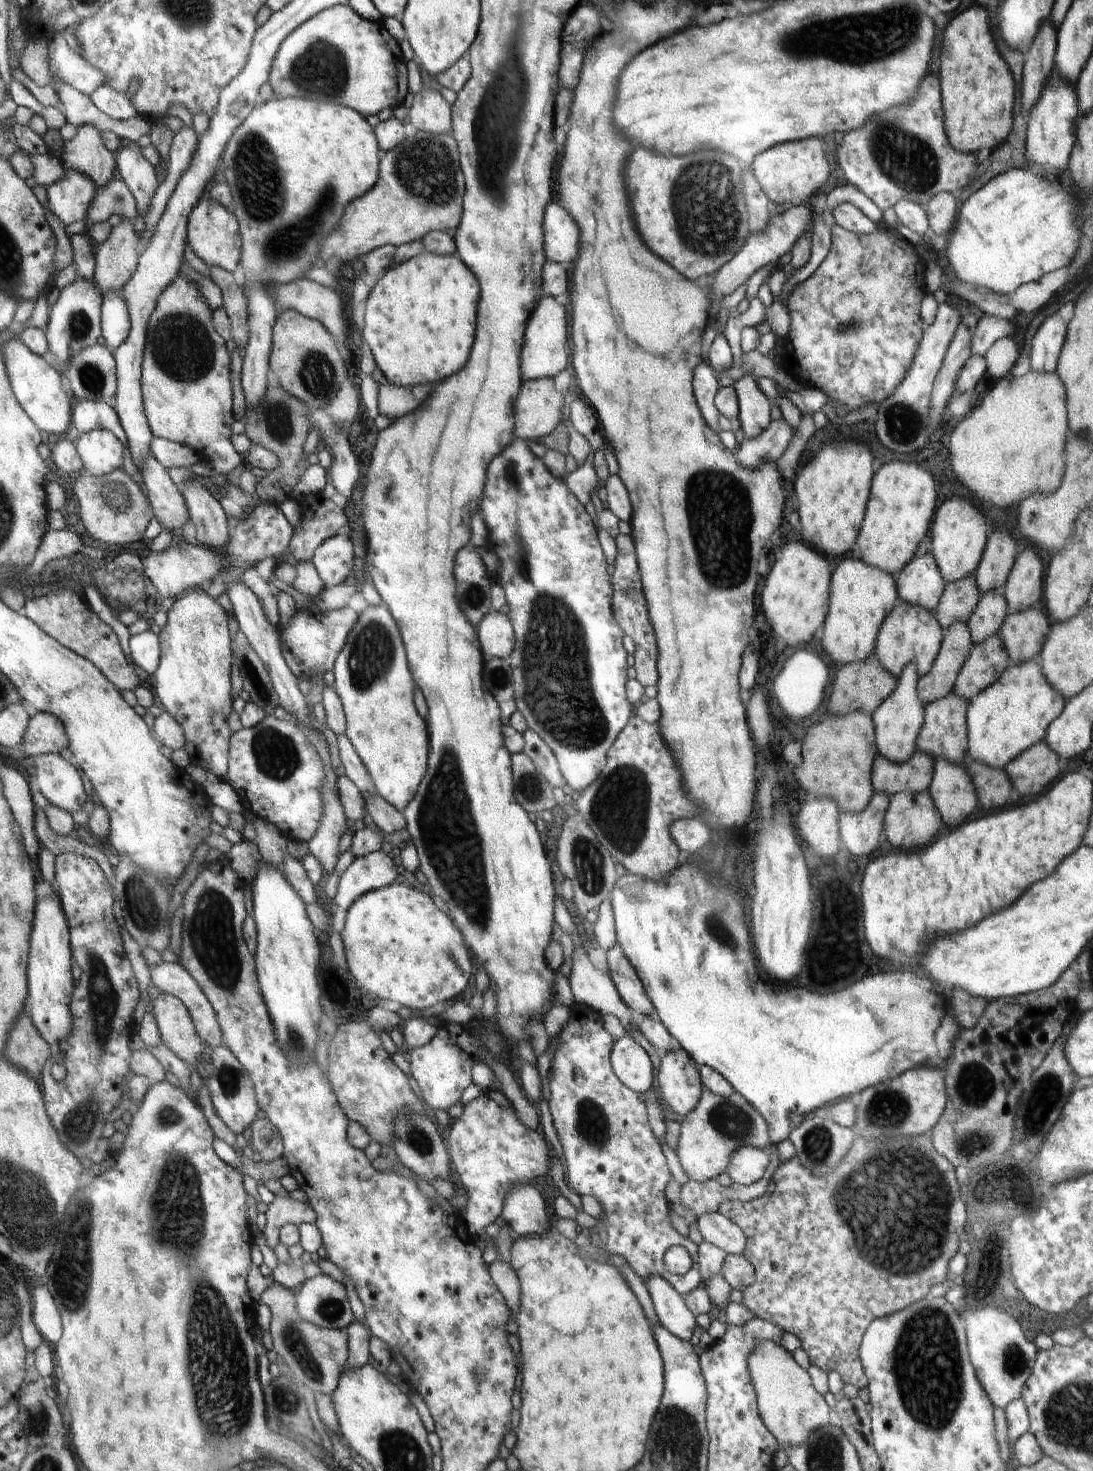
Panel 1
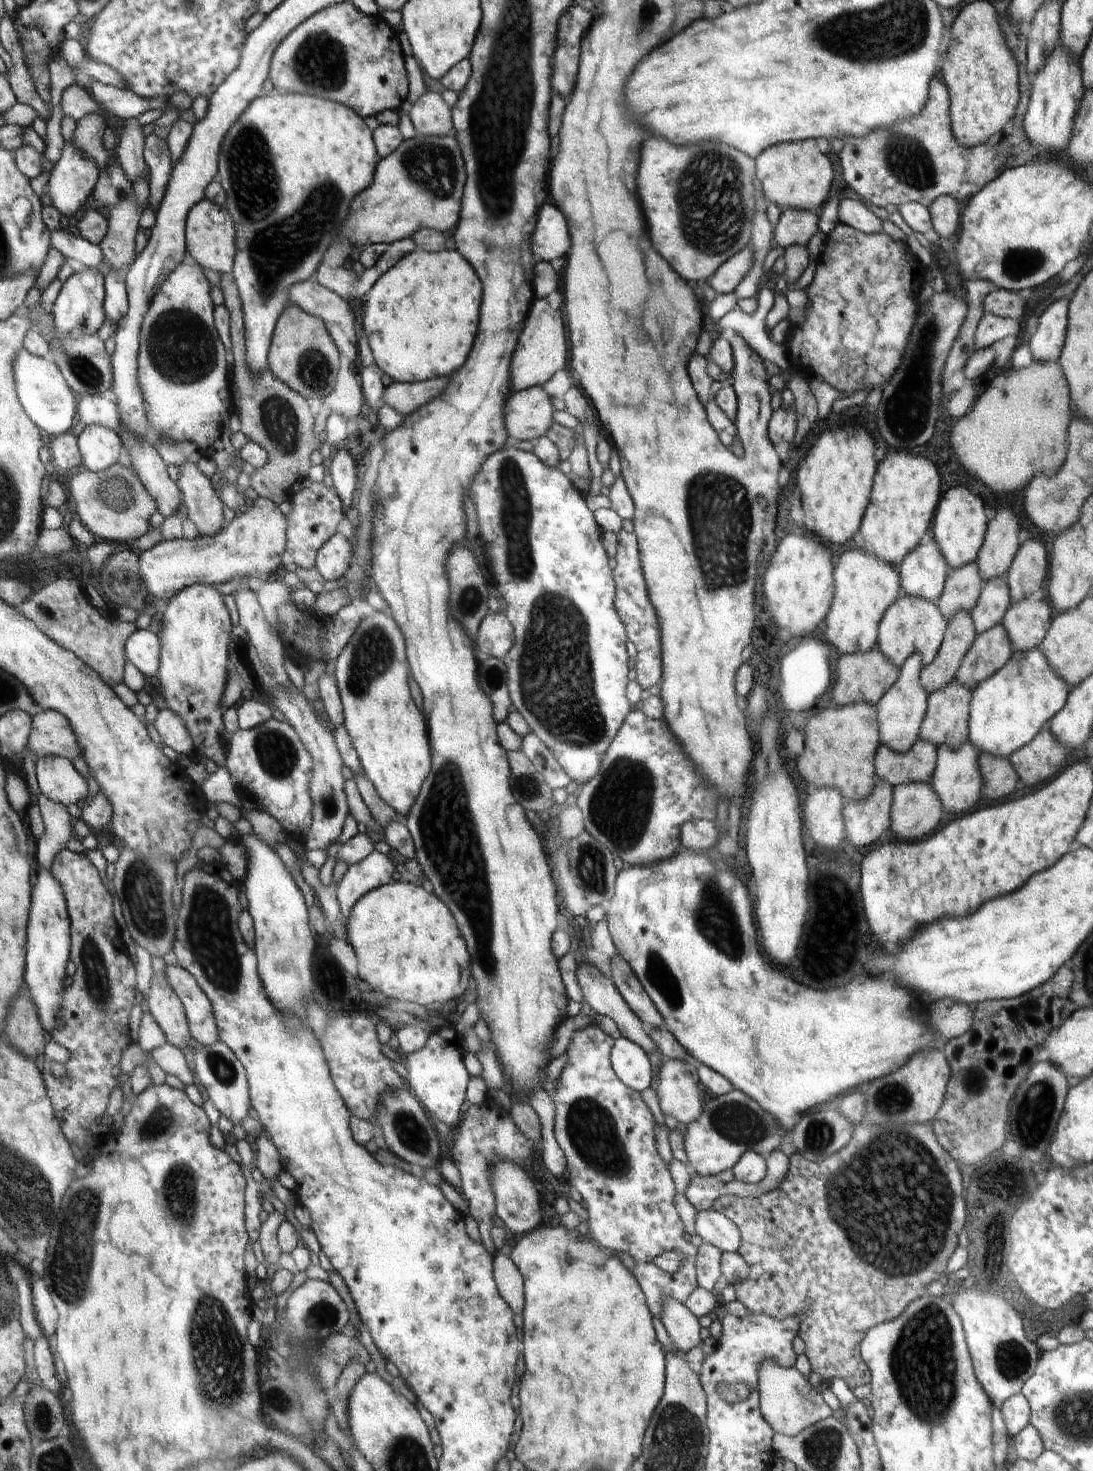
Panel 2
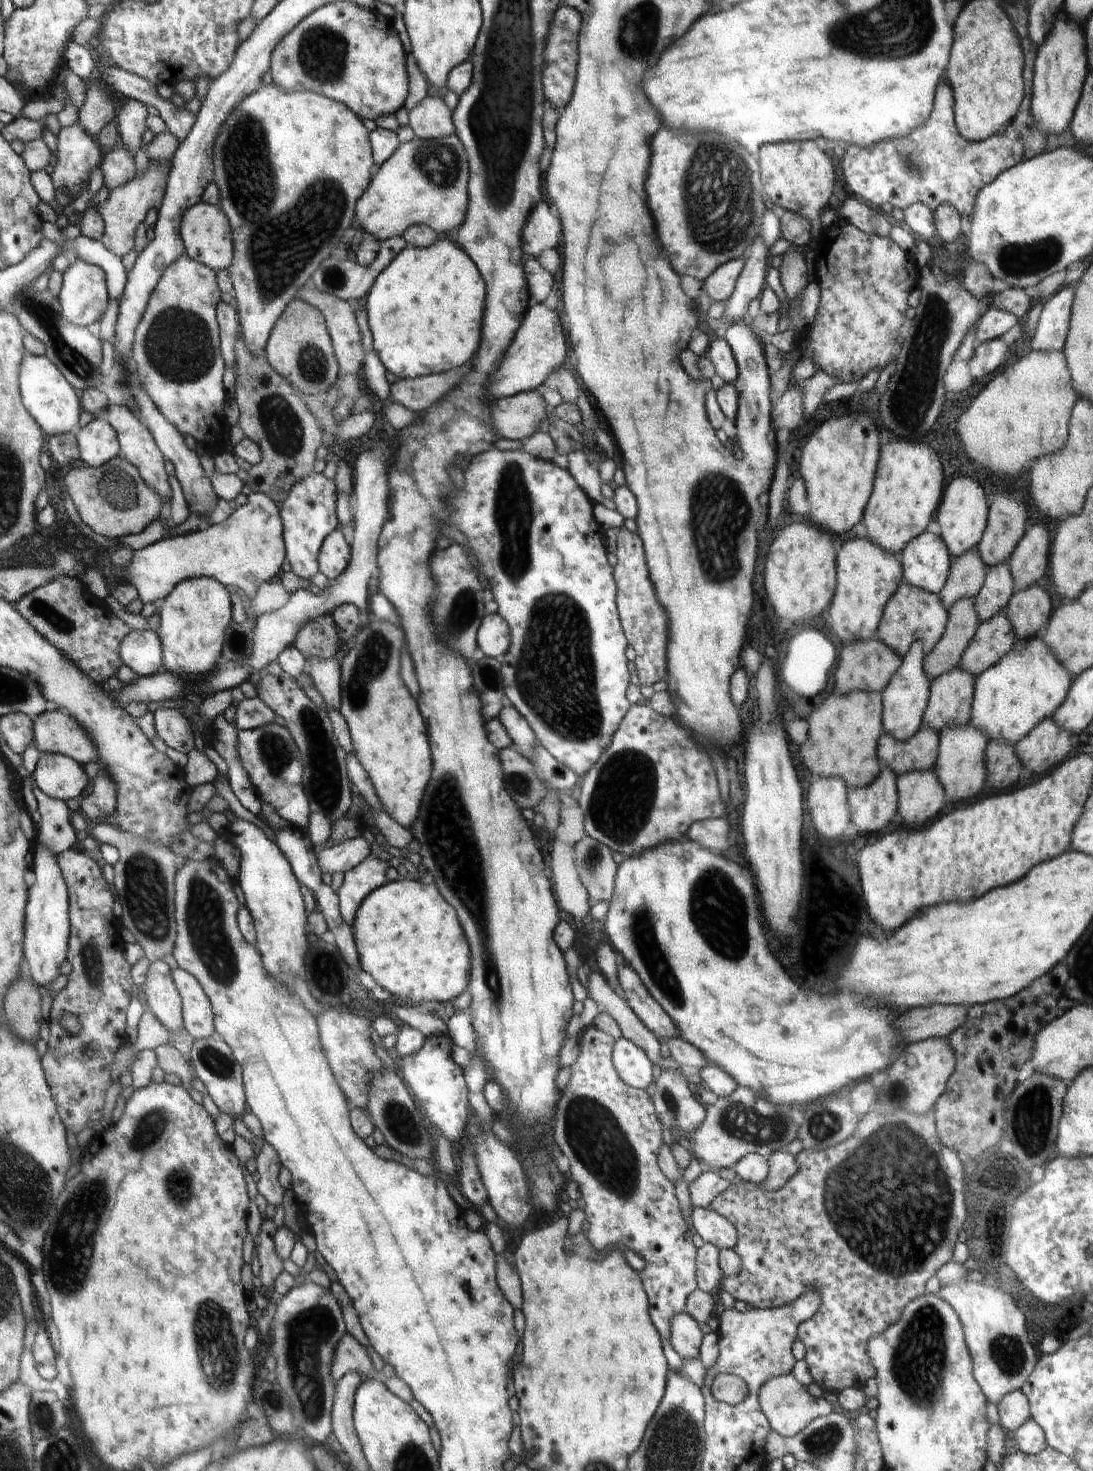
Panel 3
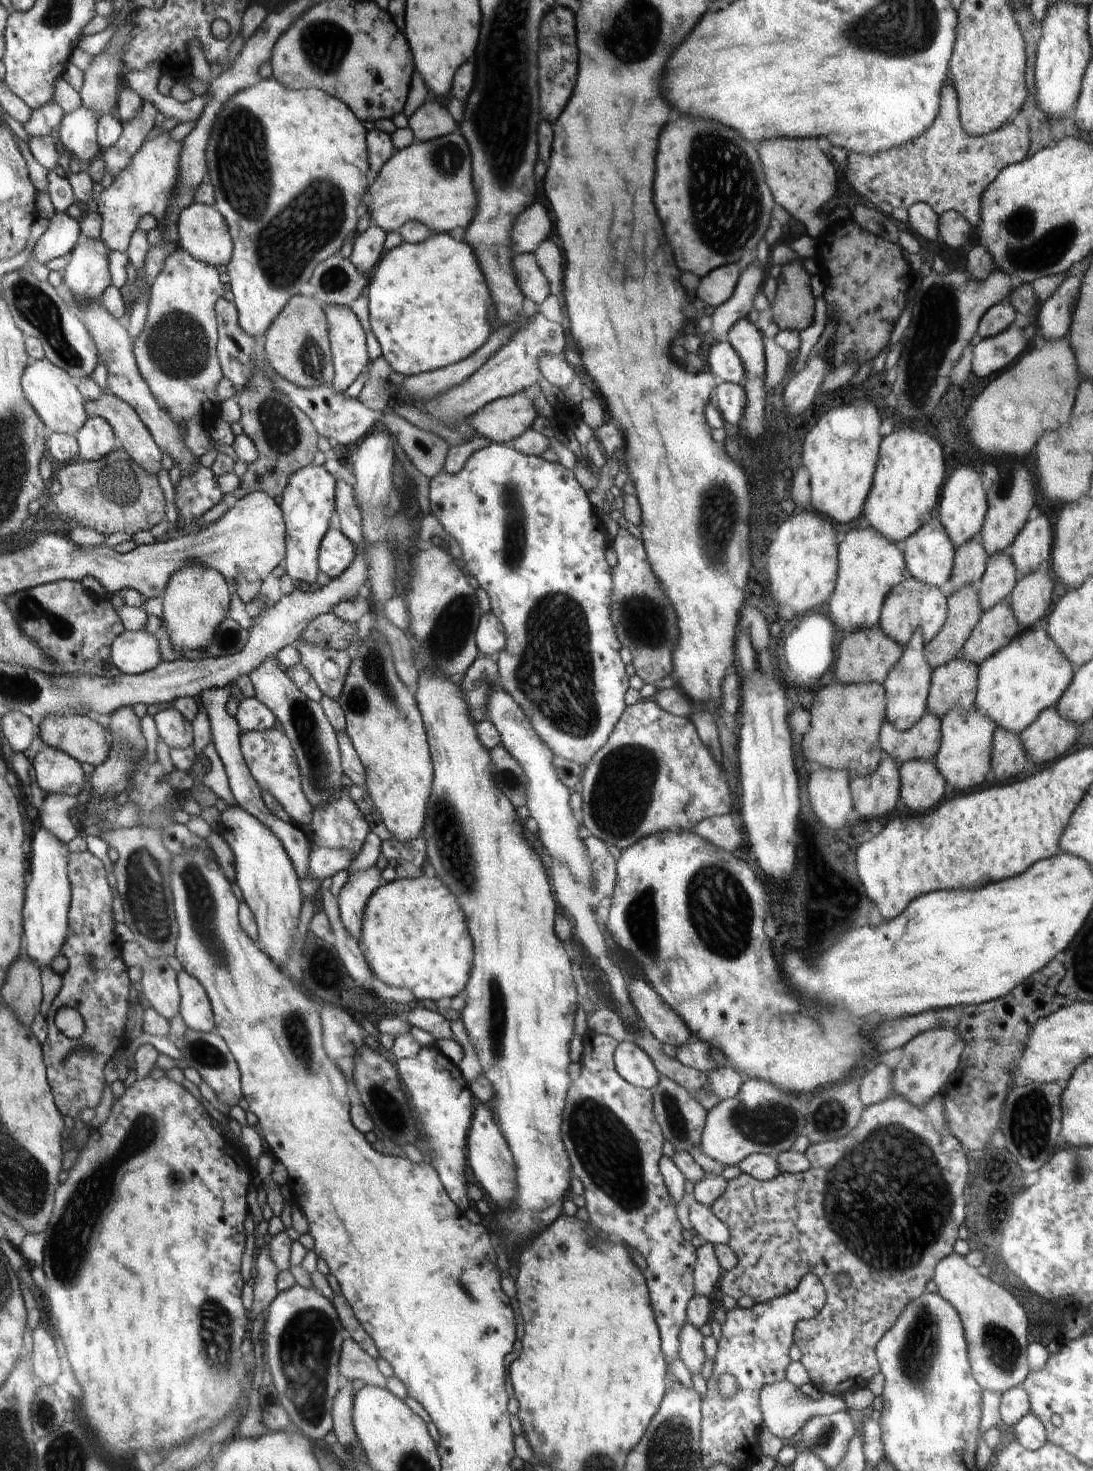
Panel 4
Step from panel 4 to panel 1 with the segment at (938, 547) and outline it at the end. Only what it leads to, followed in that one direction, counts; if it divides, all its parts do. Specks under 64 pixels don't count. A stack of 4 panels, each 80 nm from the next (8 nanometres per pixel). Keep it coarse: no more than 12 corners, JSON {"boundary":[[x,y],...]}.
{"boundary":[[930,551],[897,578],[904,603],[932,612],[945,585]]}

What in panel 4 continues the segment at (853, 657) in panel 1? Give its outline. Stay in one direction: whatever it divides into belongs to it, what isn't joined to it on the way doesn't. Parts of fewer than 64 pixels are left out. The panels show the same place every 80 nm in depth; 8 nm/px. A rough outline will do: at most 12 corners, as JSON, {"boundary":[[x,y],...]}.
{"boundary":[[872,530],[842,540],[830,620],[878,626],[904,559]]}

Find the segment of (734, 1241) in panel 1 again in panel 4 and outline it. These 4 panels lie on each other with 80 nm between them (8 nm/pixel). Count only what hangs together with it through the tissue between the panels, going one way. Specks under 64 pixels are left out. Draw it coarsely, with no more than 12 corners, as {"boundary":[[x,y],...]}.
{"boundary":[[691,1198],[688,1214],[706,1242],[727,1245],[729,1227]]}

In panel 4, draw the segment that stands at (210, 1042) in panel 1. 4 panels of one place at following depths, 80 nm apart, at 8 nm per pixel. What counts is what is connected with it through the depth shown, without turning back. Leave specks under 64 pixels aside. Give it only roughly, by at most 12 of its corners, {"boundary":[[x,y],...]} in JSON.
{"boundary":[[177,973],[179,1013],[187,1028],[214,1032],[211,1002],[200,981]]}

